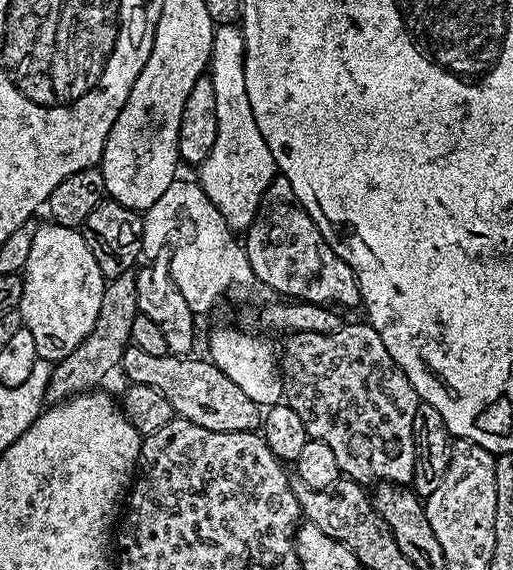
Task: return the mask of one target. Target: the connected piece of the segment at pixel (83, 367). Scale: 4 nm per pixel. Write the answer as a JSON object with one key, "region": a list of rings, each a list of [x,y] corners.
{"region":[[[122,274],[118,278],[109,279],[106,283],[104,300],[100,300],[100,312],[96,315],[96,324],[92,326],[92,332],[80,344],[80,348],[76,348],[76,352],[64,356],[64,360],[53,363],[54,371],[52,380],[48,380],[46,402],[63,403],[68,398],[101,387],[103,385],[101,382],[113,370],[117,371],[121,367],[124,352],[132,345],[130,340],[132,323],[138,314],[134,274]]]}

